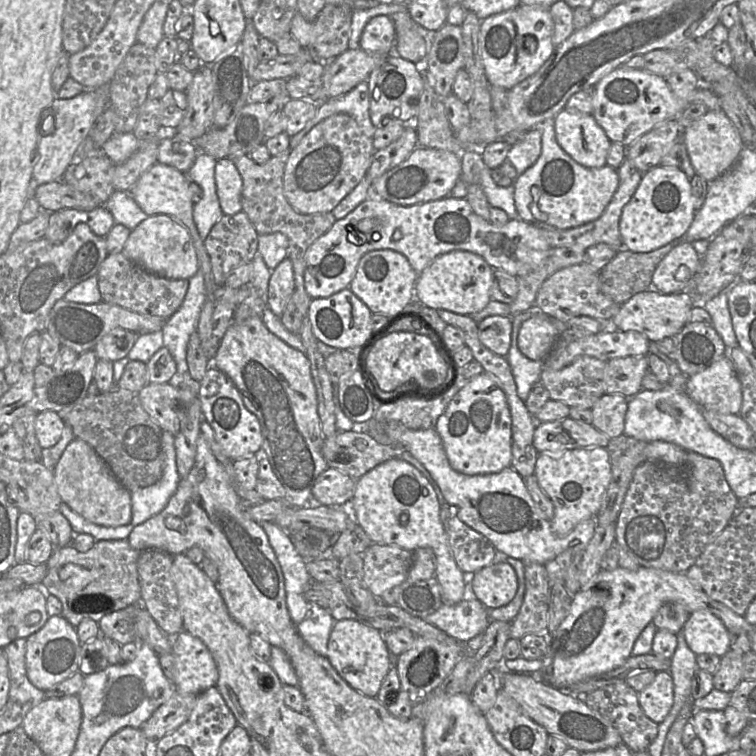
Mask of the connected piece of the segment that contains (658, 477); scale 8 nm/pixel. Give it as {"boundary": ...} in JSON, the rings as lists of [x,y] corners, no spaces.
{"boundary":[[[688,451],[687,461],[684,466],[668,465],[664,462],[645,461],[634,470],[632,480],[625,494],[615,523],[615,545],[622,548],[638,565],[640,565],[640,567],[656,568],[674,573],[686,573],[701,555],[704,548],[728,525],[737,511],[738,504],[739,499],[730,489],[721,463],[714,458],[705,457],[693,451]]]}

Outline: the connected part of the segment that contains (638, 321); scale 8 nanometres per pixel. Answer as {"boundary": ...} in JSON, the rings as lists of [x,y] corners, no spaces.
{"boundary":[[[643,291],[621,304],[612,321],[616,330],[638,331],[651,342],[658,342],[666,337],[674,337],[688,323],[692,307],[693,300],[686,292],[663,294]]]}

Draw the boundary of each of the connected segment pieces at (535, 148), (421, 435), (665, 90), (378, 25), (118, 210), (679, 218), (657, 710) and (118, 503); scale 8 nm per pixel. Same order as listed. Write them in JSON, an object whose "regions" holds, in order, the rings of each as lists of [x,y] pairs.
{"regions":[[[[538,128],[527,131],[520,141],[511,146],[507,159],[521,175],[531,167],[541,154],[542,132]]],[[[435,428],[408,429],[400,436],[400,447],[410,452],[426,468],[438,484],[446,503],[455,508],[464,524],[483,535],[496,550],[514,559],[545,565],[566,550],[572,555],[583,554],[593,537],[596,521],[592,518],[579,523],[563,538],[555,536],[551,523],[542,518],[542,512],[530,496],[524,479],[512,467],[494,474],[473,476],[455,471],[449,464]]],[[[619,67],[603,77],[595,89],[593,117],[612,143],[621,143],[625,147],[659,124],[677,118],[692,103],[701,102],[711,111],[722,110],[719,96],[706,85],[700,84],[686,98],[679,98],[671,91],[664,77],[644,69]]],[[[377,15],[365,26],[360,39],[360,48],[372,54],[389,56],[394,53],[395,25],[391,17]]],[[[115,191],[105,204],[112,213],[115,223],[134,230],[149,216],[135,202],[130,192]]],[[[659,165],[643,174],[636,192],[622,210],[620,233],[623,248],[643,253],[659,249],[683,237],[695,213],[690,178],[679,167]]],[[[659,671],[654,680],[638,693],[639,704],[648,718],[662,722],[674,702],[674,684],[669,671]]],[[[75,438],[68,444],[53,474],[62,502],[89,522],[118,527],[131,521],[131,492],[116,479],[104,460],[85,441]]]]}

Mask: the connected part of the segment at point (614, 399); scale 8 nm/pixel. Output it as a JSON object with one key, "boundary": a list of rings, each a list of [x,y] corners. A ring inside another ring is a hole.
{"boundary":[[[603,394],[592,406],[592,425],[609,438],[623,434],[628,398],[622,394]]]}

